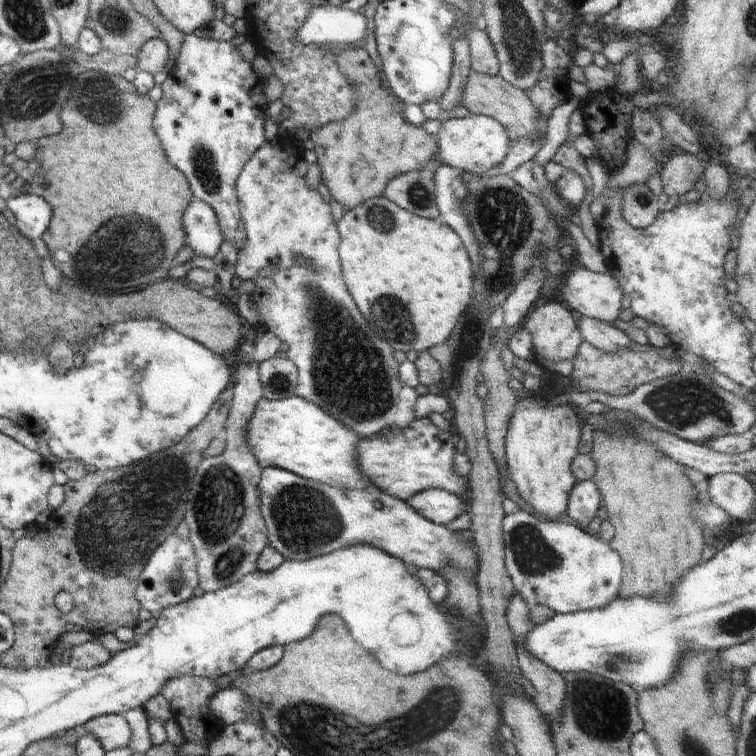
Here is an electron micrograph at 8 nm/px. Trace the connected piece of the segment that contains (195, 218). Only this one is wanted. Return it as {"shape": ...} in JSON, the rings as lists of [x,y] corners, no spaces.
{"shape":[[[194,198],[184,209],[182,222],[185,230],[186,245],[190,246],[192,252],[194,252],[193,257],[208,256],[208,258],[213,258],[223,241],[223,234],[214,209],[203,200]]]}

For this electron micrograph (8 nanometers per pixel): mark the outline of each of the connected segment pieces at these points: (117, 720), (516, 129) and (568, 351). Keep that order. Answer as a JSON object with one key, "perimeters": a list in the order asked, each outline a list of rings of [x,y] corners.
{"perimeters":[[[[100,715],[74,728],[74,731],[78,736],[86,732],[94,735],[106,753],[128,747],[131,739],[131,728],[124,715]]],[[[471,70],[462,89],[461,102],[458,105],[462,105],[472,115],[488,115],[495,118],[505,128],[511,141],[533,139],[539,131],[537,108],[524,91],[506,82],[499,74],[487,75]]],[[[552,298],[551,301],[545,302],[535,309],[532,308],[526,316],[526,320],[524,320],[524,326],[532,335],[536,358],[540,358],[540,360],[550,359],[551,361],[569,360],[572,362],[583,341],[577,320],[577,314],[564,303],[558,302],[556,298]]]]}

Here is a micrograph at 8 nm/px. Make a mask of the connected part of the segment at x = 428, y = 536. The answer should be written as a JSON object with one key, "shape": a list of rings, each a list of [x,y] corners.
{"shape":[[[266,467],[258,486],[269,545],[284,559],[305,561],[344,547],[370,545],[415,568],[430,568],[438,573],[454,567],[477,574],[476,546],[462,543],[457,532],[423,518],[406,501],[383,493],[374,485],[348,489]]]}

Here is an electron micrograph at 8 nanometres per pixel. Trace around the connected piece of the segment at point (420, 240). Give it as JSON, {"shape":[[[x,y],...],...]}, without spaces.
{"shape":[[[376,197],[360,206],[354,207],[351,211],[346,211],[341,220],[337,222],[337,229],[341,236],[340,244],[338,245],[339,257],[341,260],[341,267],[343,270],[343,279],[346,283],[348,292],[354,299],[356,306],[360,309],[364,320],[368,324],[374,324],[374,332],[379,339],[387,342],[395,351],[402,350],[416,351],[417,354],[424,349],[427,351],[433,346],[442,344],[449,339],[455,324],[458,319],[467,311],[468,305],[471,303],[473,291],[473,270],[467,248],[464,246],[462,239],[444,222],[439,223],[436,219],[427,219],[412,214],[409,210],[401,209],[397,204],[394,204],[386,197]]]}

